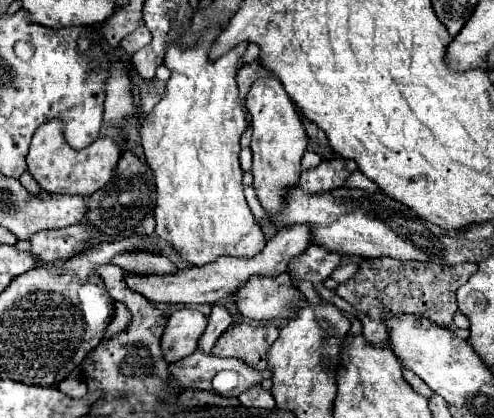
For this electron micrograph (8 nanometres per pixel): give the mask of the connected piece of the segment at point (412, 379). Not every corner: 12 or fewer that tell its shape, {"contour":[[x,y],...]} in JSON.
{"contour":[[405,369],[405,381],[421,395],[431,397],[433,391],[413,371]]}

